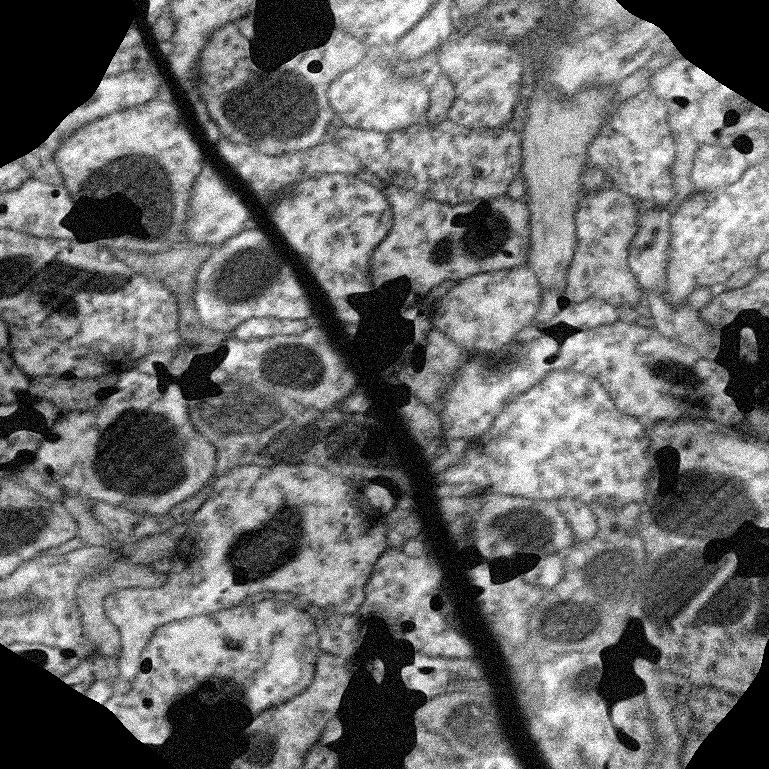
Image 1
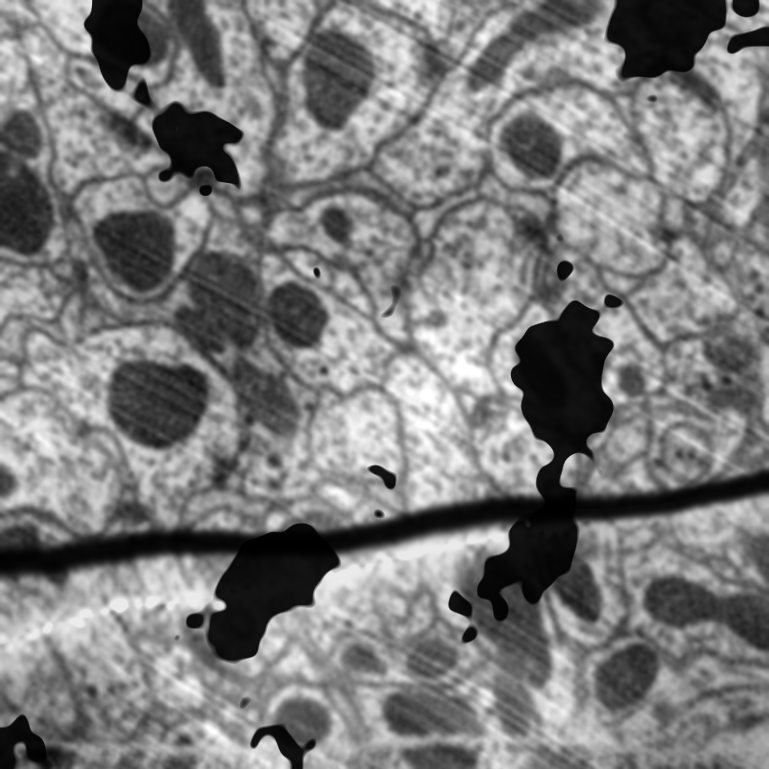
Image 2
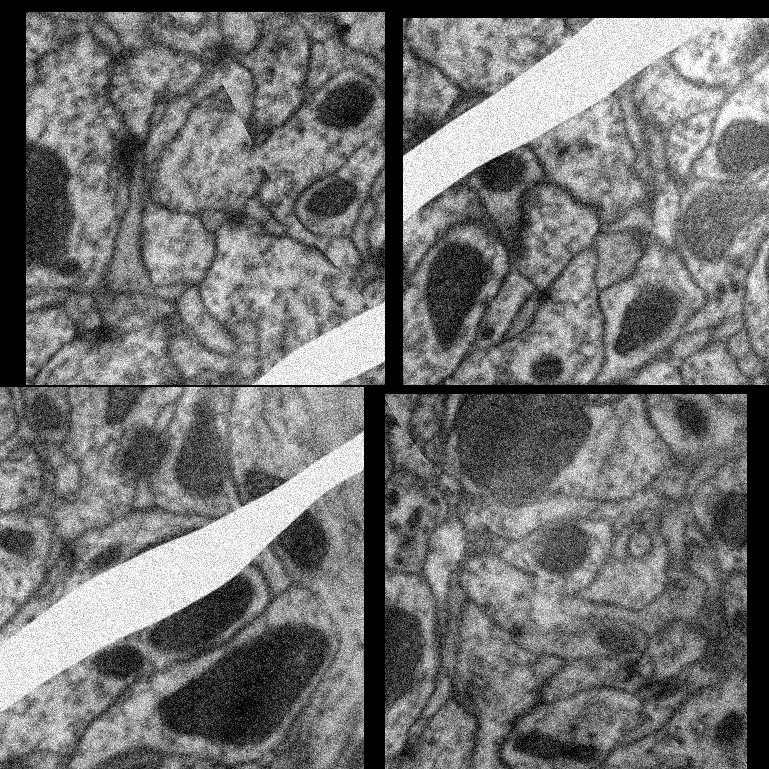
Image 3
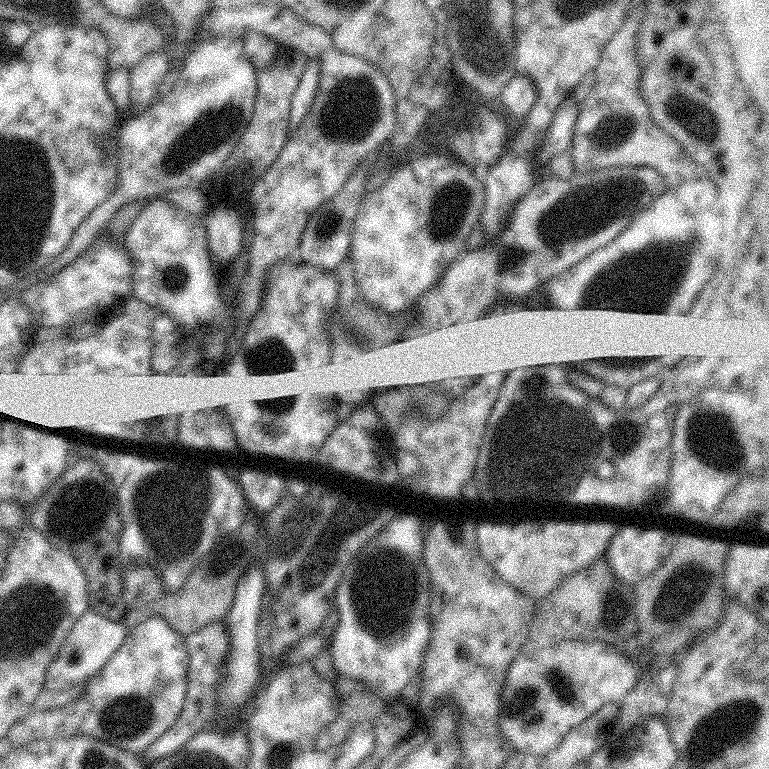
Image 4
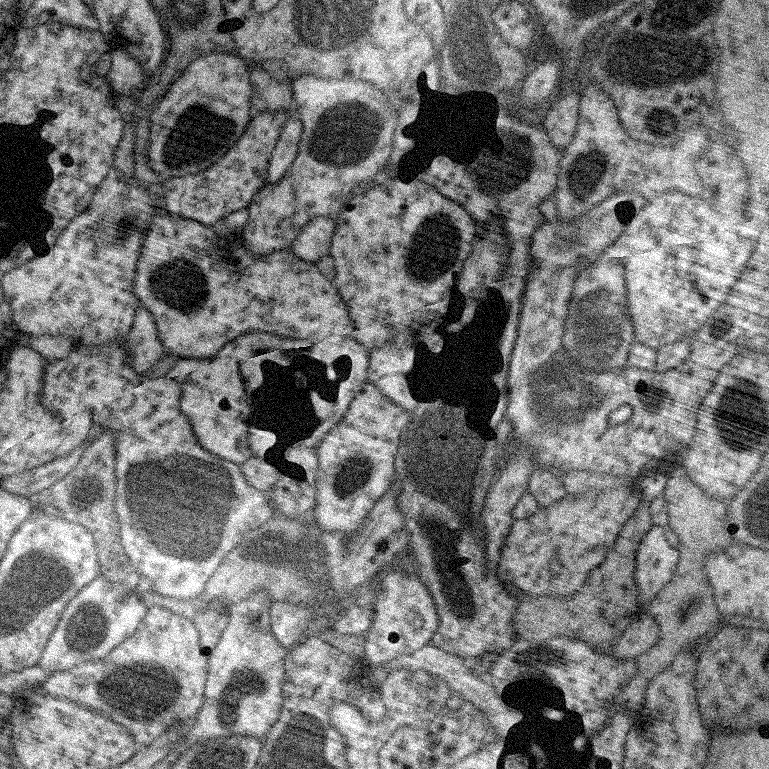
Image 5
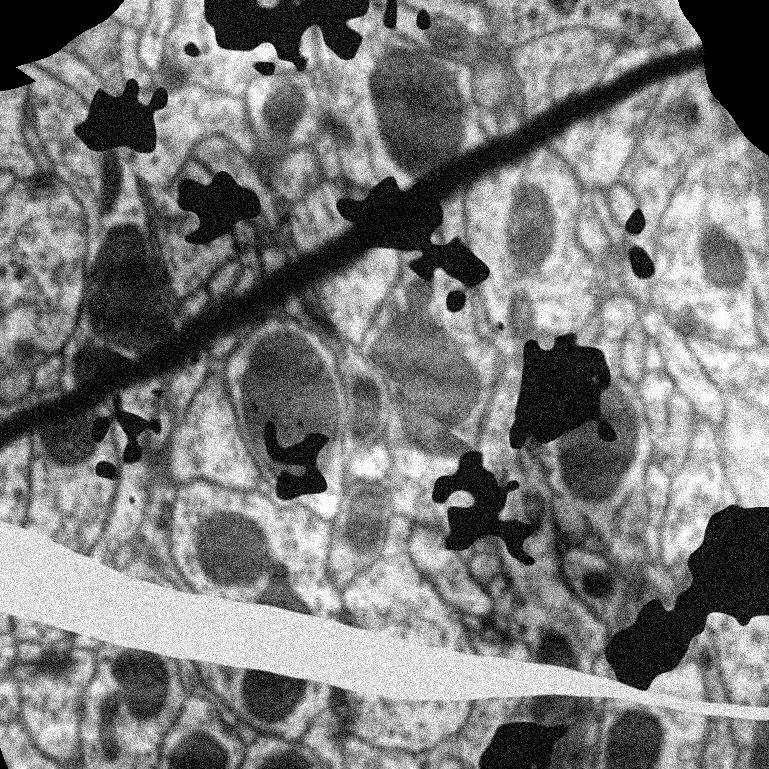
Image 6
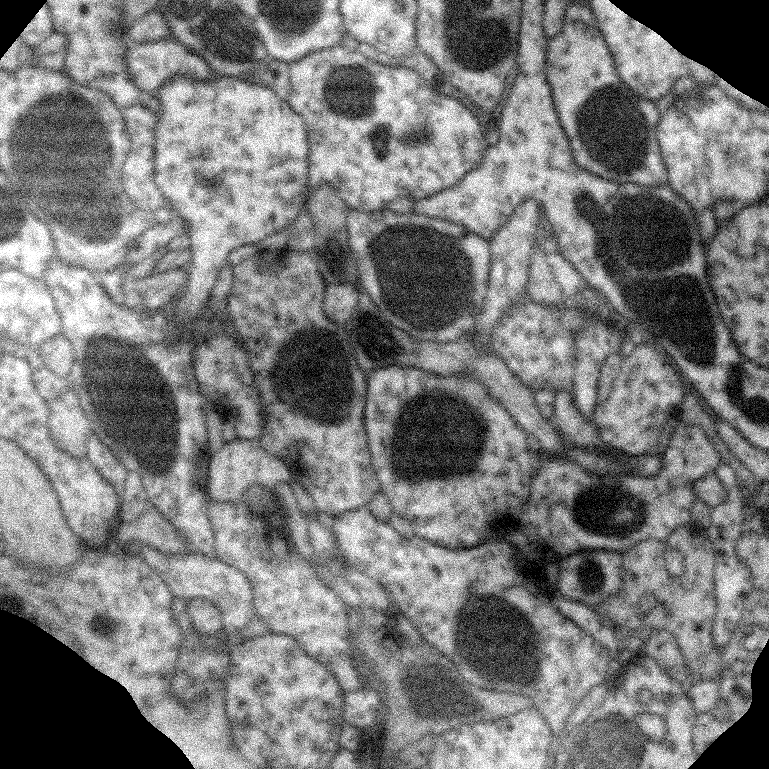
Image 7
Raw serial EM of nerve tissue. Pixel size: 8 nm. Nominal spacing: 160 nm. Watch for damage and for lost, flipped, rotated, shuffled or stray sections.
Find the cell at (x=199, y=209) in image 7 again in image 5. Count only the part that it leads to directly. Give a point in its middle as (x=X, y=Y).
(x=287, y=622)

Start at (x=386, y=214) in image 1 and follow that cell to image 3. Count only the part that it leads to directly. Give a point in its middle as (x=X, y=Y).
(x=309, y=315)

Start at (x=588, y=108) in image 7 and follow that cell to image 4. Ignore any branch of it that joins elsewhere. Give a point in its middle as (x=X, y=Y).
(x=26, y=457)

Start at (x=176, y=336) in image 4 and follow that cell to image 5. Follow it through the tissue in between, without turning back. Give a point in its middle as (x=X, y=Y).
(x=143, y=350)

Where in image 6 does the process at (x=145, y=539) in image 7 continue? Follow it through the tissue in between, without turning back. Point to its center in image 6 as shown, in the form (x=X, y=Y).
(x=633, y=348)

